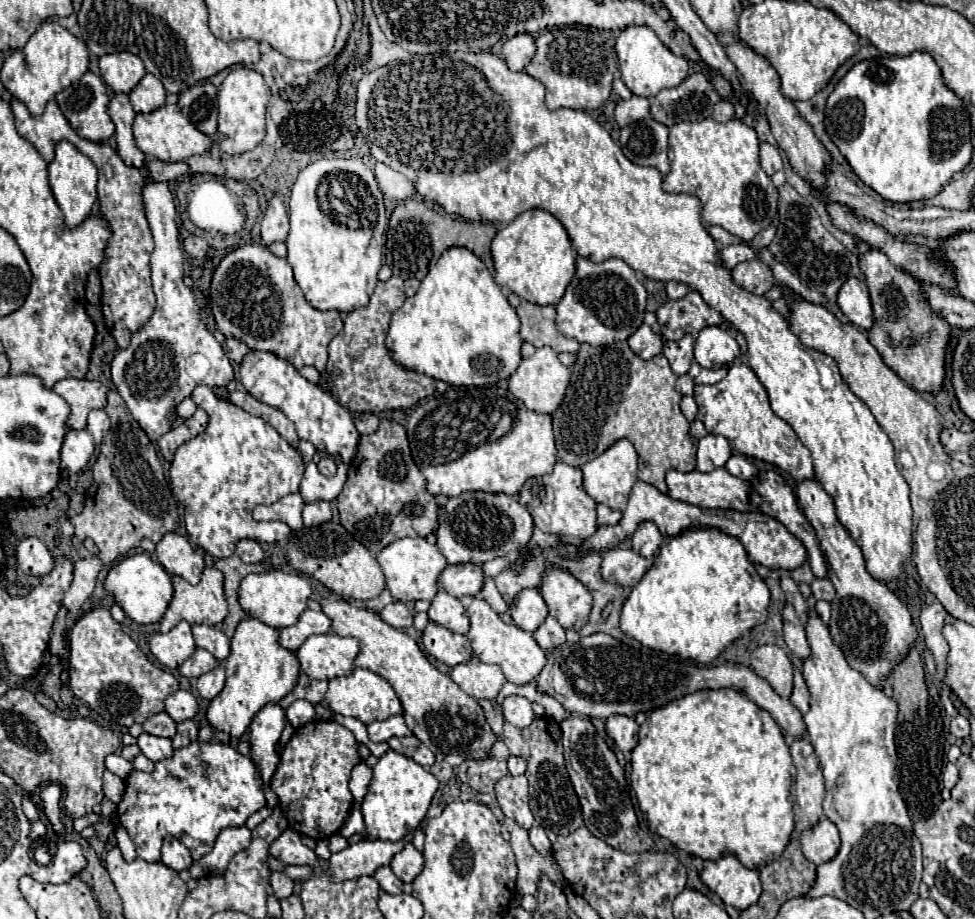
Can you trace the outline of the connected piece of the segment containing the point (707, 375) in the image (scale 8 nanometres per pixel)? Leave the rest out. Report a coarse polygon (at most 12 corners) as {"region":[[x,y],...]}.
{"region":[[693,364],[689,376],[697,384],[715,384],[725,378],[725,368],[707,370]]}

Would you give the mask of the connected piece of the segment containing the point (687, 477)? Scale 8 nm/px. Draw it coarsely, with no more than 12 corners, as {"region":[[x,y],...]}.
{"region":[[725,468],[665,474],[667,494],[699,508],[755,512],[749,482]]}

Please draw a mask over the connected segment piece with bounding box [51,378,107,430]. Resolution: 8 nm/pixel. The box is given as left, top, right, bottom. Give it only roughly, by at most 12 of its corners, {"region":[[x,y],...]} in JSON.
{"region":[[65,378],[51,390],[71,408],[67,426],[83,430],[87,414],[105,408],[99,380]]}

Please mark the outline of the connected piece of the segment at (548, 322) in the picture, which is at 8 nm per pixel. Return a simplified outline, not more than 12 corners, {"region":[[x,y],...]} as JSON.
{"region":[[521,300],[521,338],[535,348],[577,354],[579,342],[559,334],[555,306]]}

